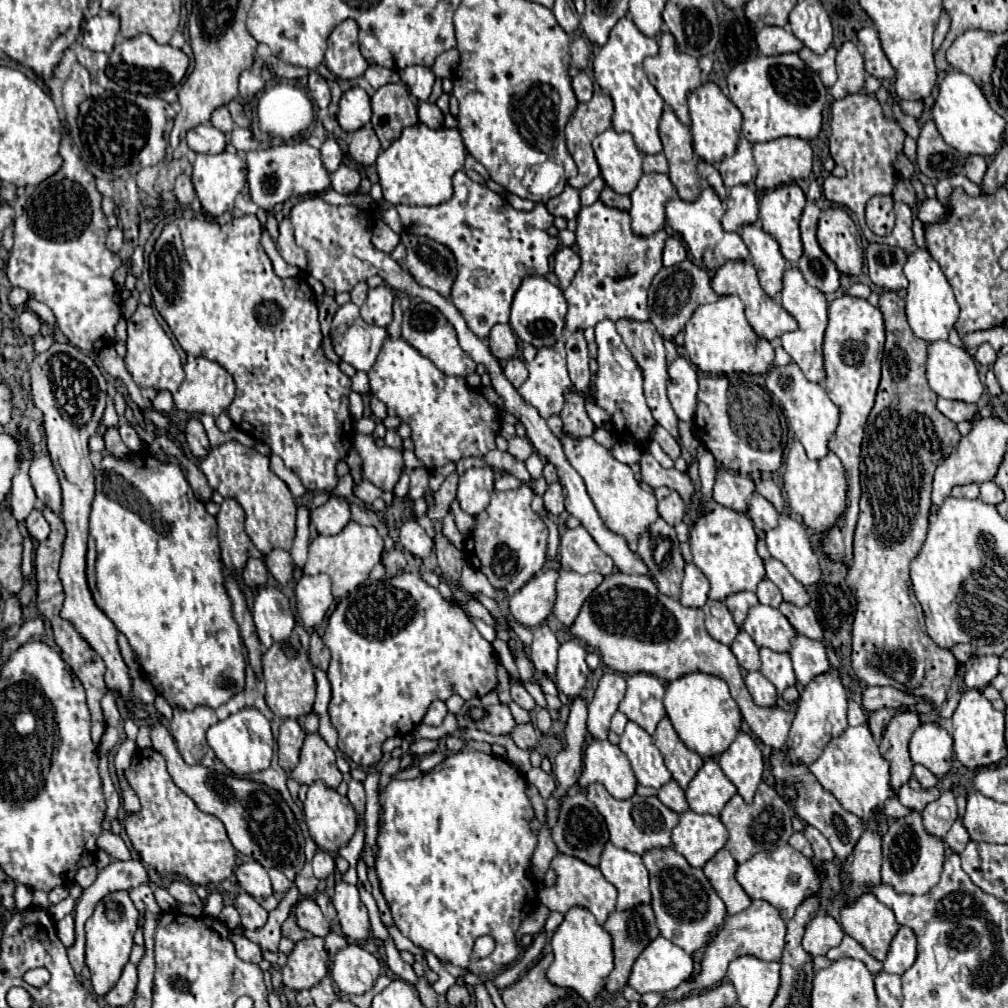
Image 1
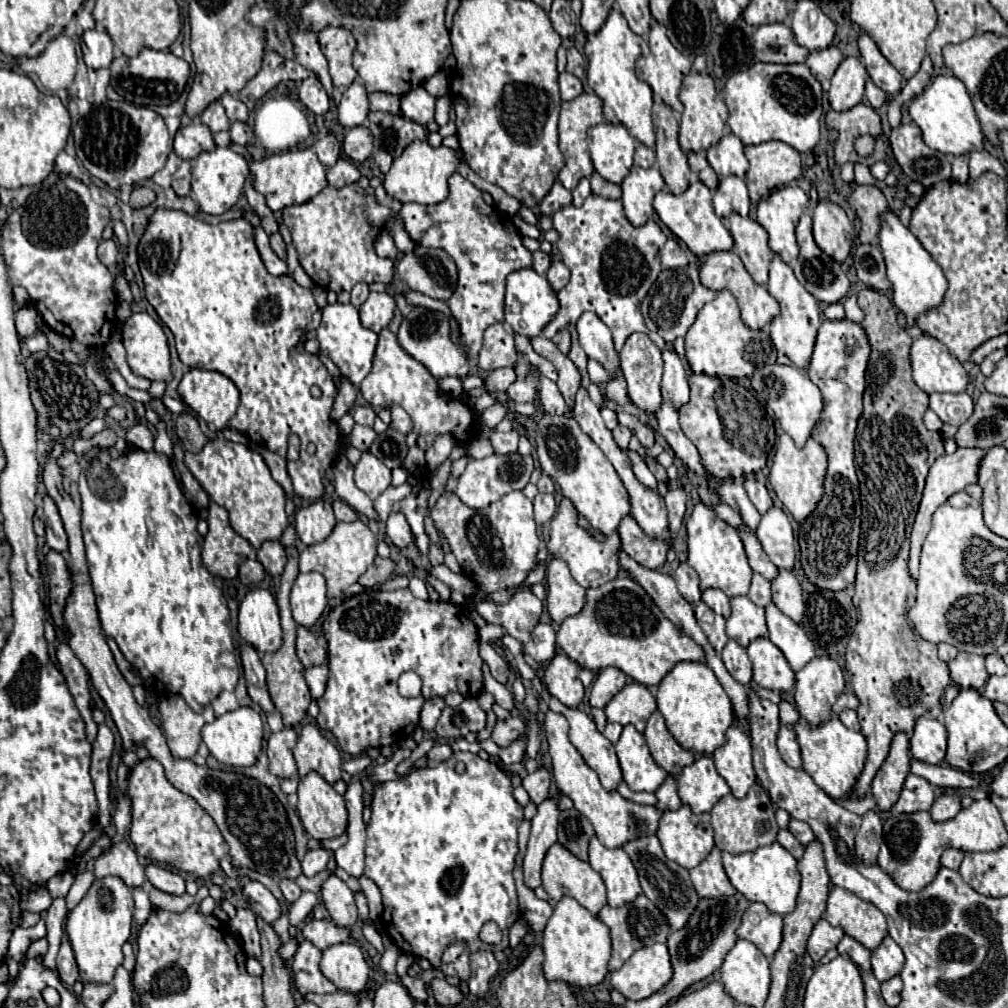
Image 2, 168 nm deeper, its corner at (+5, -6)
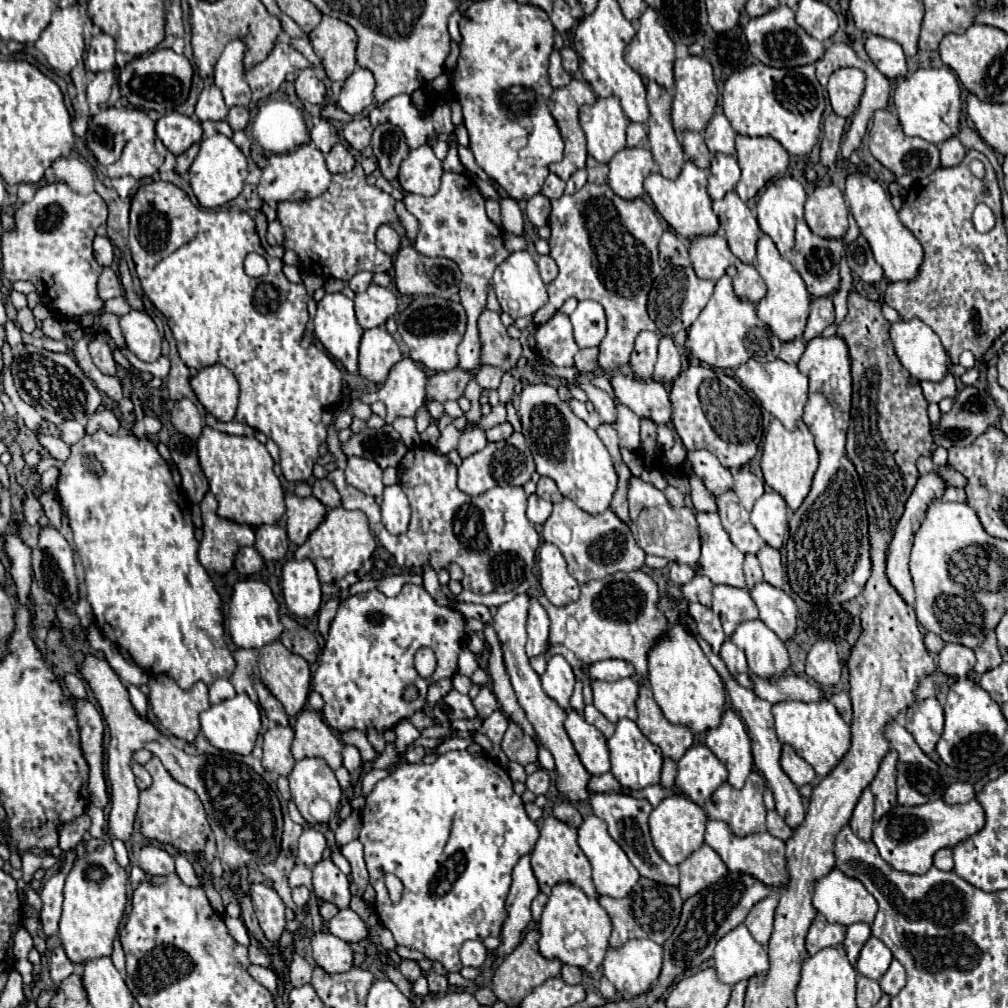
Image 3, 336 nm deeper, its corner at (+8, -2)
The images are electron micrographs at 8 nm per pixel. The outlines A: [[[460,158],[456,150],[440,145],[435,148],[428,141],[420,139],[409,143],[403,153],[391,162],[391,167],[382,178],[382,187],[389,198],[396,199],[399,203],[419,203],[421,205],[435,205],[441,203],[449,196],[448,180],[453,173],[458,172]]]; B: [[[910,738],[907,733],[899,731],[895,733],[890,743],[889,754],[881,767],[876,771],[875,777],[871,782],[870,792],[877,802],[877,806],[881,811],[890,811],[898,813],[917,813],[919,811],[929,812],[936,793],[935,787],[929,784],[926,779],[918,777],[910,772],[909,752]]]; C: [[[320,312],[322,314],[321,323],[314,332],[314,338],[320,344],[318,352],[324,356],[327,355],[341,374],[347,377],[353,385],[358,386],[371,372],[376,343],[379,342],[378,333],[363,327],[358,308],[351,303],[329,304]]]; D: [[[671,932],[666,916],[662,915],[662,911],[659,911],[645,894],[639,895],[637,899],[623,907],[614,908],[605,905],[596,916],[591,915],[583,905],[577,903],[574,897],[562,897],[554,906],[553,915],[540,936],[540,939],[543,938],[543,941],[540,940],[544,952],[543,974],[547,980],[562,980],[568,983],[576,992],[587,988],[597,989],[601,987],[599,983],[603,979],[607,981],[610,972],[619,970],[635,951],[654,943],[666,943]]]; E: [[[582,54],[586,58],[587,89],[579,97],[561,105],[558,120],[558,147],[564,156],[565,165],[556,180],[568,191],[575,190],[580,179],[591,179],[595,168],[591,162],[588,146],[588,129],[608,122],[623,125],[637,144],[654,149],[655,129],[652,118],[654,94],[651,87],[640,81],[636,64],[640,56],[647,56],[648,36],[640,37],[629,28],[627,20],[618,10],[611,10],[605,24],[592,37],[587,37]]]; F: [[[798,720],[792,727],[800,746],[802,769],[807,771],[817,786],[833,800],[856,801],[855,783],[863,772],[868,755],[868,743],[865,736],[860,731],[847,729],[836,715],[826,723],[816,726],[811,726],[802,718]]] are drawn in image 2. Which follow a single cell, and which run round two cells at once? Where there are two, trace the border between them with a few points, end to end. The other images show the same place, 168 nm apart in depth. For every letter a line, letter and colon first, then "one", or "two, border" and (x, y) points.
A: one
B: two, border (910, 772), (905, 777), (898, 798), (894, 802), (893, 809)
C: one
D: two, border (595, 916), (609, 929), (611, 949), (607, 968), (610, 971)
E: two, border (588, 90), (593, 91), (602, 102), (604, 121)
F: one

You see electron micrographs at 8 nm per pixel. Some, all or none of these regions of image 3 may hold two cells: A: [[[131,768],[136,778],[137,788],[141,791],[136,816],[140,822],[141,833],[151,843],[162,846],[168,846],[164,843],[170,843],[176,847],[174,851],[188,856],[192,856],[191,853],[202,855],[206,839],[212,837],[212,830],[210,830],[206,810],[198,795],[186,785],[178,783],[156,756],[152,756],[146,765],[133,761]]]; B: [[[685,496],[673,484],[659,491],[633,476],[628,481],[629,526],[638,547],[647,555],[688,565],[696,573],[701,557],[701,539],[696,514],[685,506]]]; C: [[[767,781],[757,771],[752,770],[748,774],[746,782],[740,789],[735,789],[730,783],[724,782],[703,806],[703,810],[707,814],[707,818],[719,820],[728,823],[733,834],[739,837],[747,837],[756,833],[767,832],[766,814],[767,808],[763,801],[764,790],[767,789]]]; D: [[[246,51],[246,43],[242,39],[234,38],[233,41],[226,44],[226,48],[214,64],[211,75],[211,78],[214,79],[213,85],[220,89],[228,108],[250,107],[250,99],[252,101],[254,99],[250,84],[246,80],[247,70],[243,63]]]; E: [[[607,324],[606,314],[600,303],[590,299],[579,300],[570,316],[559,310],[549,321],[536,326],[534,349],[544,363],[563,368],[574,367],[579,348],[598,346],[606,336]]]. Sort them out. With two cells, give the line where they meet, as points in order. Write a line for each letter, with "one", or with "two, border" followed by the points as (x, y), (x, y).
A: two, border (143, 765), (151, 777), (151, 784), (141, 791)
B: two, border (663, 491), (665, 498), (673, 506), (685, 506)
C: one
D: one
E: two, border (569, 316), (572, 334), (579, 347)

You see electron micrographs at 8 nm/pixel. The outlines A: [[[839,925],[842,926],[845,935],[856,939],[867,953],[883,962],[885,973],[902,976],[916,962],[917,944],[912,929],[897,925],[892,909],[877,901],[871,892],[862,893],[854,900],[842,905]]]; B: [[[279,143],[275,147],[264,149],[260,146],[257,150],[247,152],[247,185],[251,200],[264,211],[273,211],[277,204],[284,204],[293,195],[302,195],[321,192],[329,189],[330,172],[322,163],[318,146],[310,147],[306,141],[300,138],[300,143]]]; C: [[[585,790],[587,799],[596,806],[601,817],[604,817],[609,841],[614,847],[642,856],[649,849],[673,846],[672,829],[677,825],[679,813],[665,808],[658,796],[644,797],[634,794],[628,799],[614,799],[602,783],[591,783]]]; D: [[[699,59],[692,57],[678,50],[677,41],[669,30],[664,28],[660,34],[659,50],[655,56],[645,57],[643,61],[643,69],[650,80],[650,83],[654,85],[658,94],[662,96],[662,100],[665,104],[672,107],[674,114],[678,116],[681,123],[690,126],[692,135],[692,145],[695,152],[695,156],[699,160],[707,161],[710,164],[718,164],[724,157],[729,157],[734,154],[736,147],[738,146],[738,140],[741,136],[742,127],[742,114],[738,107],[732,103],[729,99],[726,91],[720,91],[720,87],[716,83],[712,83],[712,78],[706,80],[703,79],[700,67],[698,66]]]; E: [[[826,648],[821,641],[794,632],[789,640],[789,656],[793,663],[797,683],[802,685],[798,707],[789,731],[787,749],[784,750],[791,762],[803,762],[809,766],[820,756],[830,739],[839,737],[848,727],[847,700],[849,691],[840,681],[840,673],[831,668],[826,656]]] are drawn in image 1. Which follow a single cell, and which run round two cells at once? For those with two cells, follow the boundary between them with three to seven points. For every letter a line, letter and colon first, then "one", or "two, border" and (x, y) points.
A: two, border (899, 926), (889, 943), (883, 962)
B: one
C: one
D: two, border (704, 80), (687, 95), (689, 125)
E: two, border (830, 668), (824, 672), (817, 673), (803, 686)

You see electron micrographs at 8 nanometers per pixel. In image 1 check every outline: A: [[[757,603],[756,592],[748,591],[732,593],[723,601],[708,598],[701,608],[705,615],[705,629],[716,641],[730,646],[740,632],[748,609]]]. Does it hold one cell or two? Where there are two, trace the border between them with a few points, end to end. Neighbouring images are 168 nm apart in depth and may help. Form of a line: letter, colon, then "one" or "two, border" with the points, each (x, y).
A: two, border (723, 601), (733, 621), (739, 628)

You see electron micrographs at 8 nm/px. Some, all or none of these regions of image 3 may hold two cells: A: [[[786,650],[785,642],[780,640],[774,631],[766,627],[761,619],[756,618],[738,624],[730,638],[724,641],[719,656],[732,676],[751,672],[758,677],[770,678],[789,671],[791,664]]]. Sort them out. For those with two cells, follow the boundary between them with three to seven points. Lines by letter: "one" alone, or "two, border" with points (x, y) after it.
A: two, border (728, 638), (744, 653), (749, 671)

